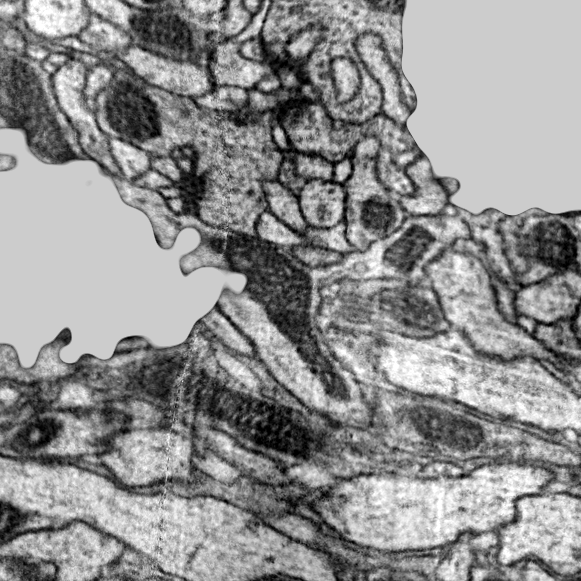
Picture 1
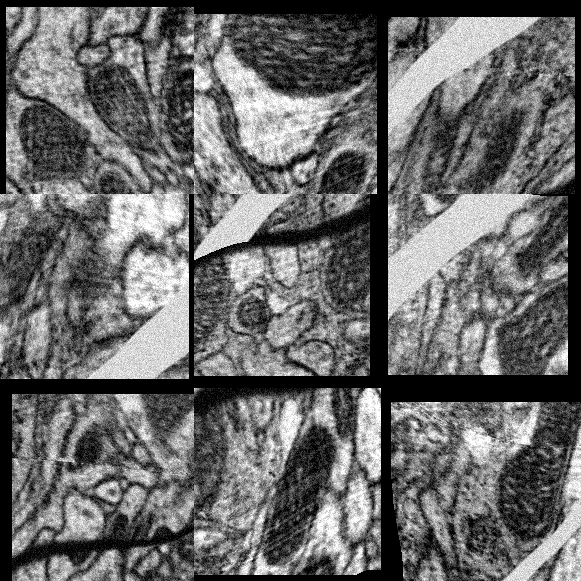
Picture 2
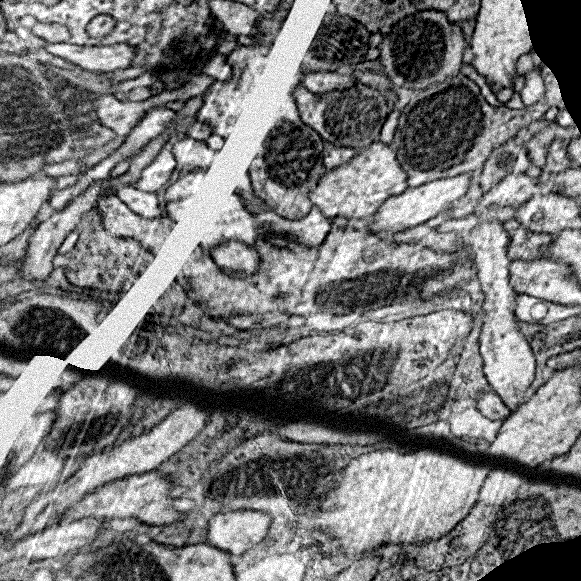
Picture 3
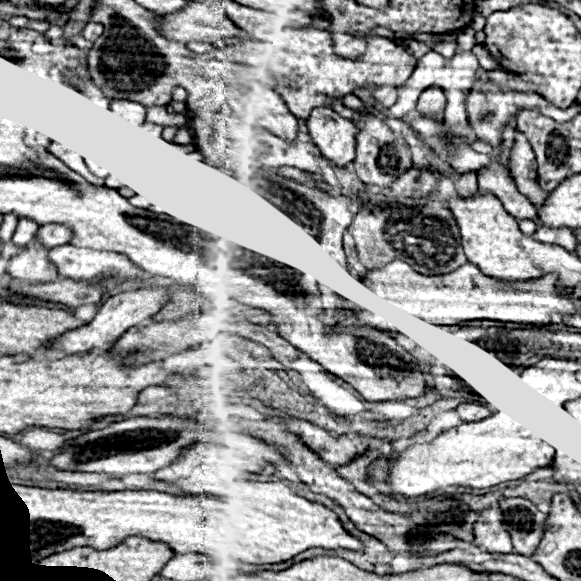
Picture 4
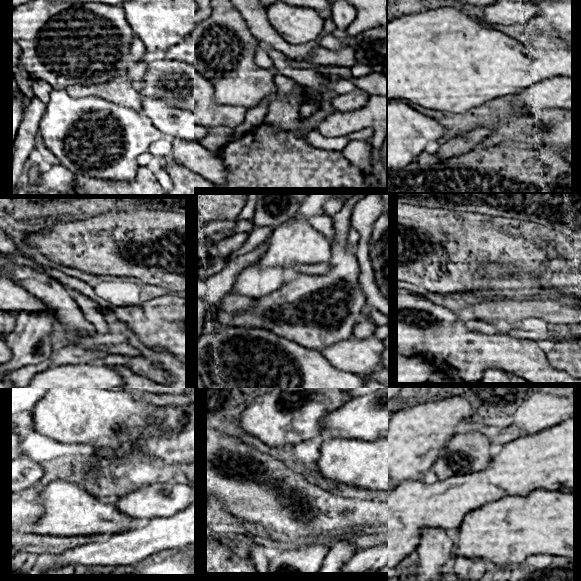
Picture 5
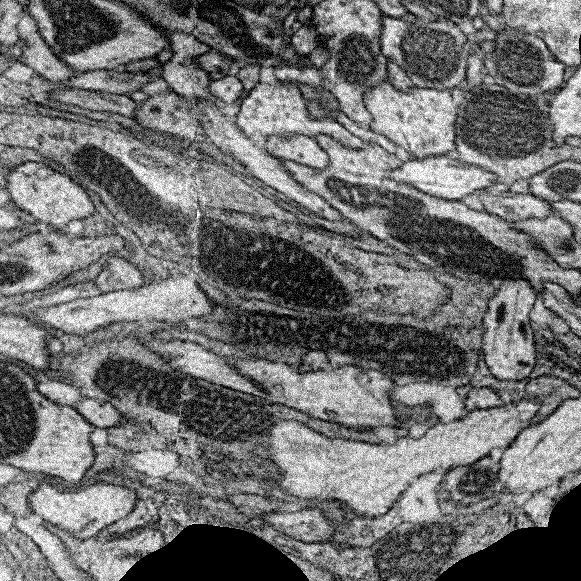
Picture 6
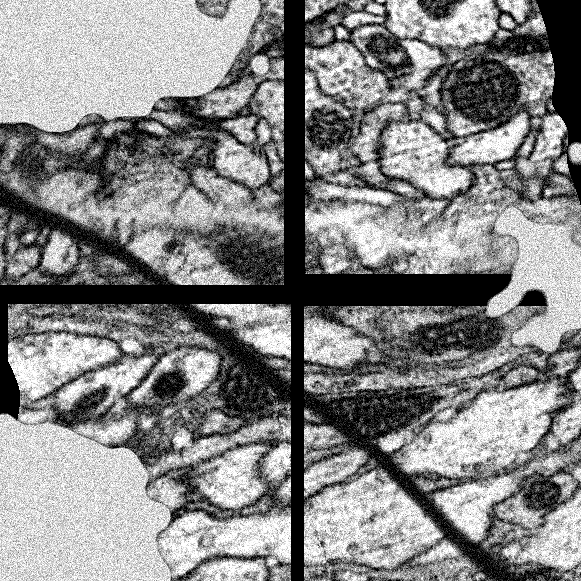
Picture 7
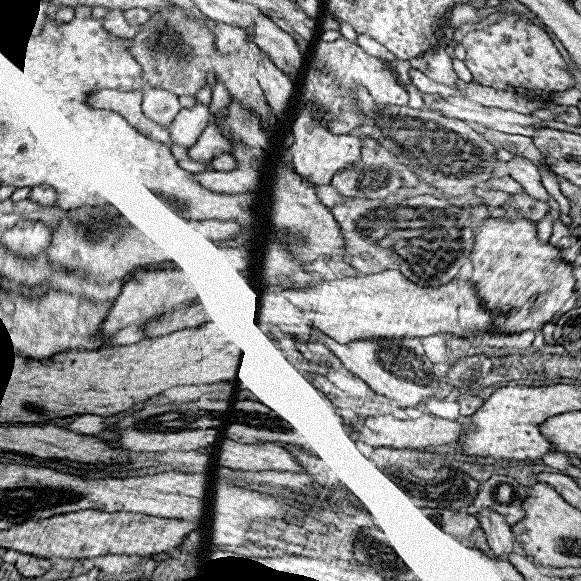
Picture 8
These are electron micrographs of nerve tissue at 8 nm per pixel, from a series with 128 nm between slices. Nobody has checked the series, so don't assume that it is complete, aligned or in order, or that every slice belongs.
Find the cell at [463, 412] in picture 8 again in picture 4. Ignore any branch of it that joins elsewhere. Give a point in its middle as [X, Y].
[469, 413]

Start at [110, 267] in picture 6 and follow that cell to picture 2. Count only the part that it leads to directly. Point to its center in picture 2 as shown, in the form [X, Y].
[36, 342]

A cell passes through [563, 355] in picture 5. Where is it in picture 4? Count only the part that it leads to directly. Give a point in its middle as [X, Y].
[131, 62]

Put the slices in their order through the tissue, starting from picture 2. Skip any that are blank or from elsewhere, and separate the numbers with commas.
2, 6, 3, 5, 7, 1, 4, 8

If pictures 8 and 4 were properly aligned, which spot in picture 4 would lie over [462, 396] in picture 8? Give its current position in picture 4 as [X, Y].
[472, 406]

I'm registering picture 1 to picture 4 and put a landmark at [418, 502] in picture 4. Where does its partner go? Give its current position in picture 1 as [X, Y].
[384, 552]

